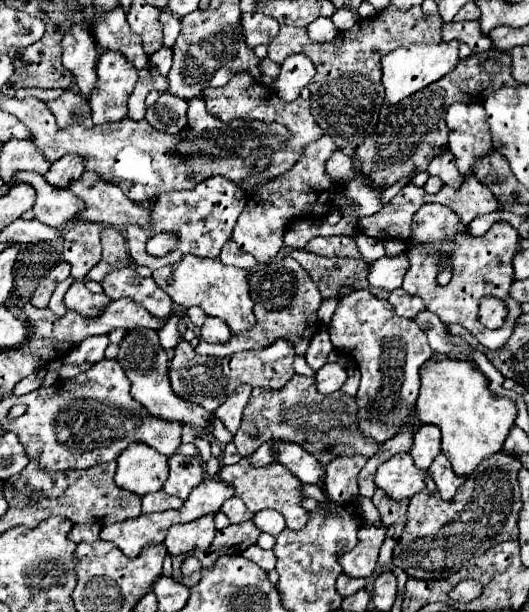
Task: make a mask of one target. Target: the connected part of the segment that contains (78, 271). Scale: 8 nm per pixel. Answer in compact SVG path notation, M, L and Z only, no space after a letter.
M77 221L73 227L63 235L63 259L71 263L71 275L81 281L85 279L87 271L99 261L101 257L101 233L103 225L91 221Z

